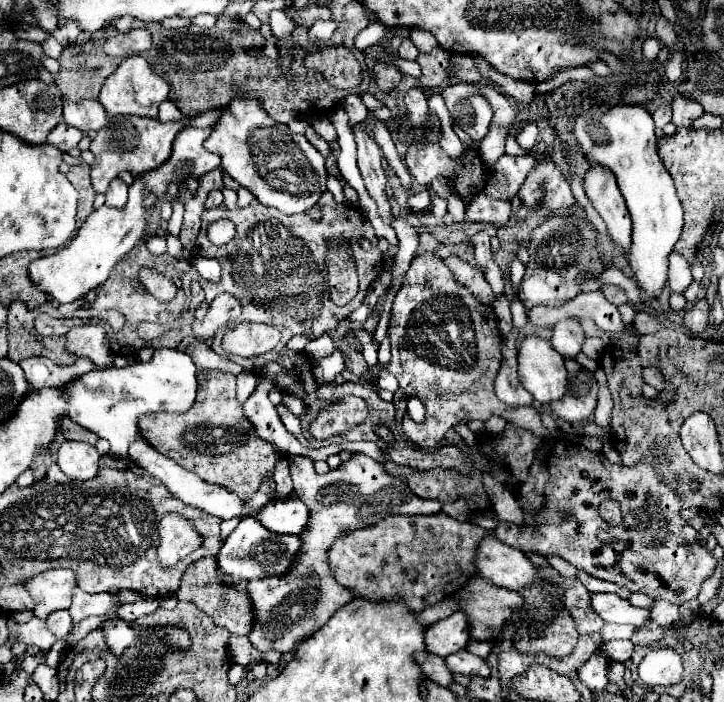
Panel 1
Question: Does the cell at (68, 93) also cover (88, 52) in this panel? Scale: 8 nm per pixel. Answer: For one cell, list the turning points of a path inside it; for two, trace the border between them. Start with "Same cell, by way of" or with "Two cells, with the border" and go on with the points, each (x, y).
Same cell, by way of (86, 67)

